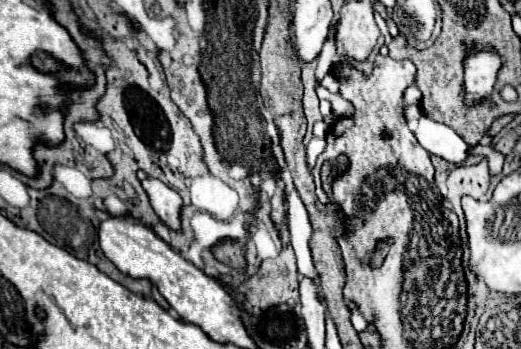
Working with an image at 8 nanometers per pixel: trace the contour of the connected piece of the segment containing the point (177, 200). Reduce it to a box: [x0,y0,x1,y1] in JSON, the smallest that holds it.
[138,172,184,232]

